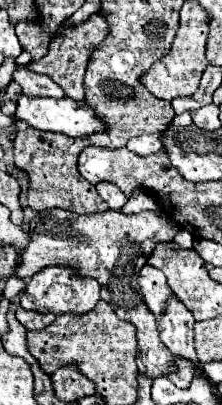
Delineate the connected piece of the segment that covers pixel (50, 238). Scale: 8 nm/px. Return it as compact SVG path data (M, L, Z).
M61 208L45 210L31 222L35 222L35 230L31 230L31 242L19 258L17 274L21 278L31 278L47 266L71 266L77 276L95 278L101 284L101 300L109 302L119 318L131 322L137 328L137 366L141 374L151 378L177 376L175 384L179 388L189 388L189 382L193 380L196 371L195 366L173 356L159 340L157 320L147 310L137 286L137 274L141 266L147 264L147 254L151 254L157 244L171 242L179 230L177 224L161 212L123 214L107 210L103 214L81 216Z

